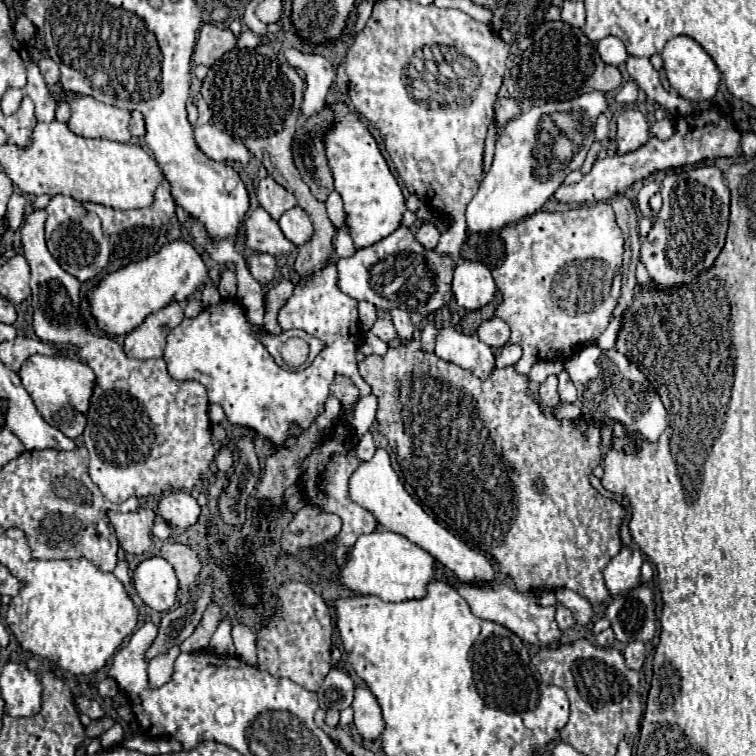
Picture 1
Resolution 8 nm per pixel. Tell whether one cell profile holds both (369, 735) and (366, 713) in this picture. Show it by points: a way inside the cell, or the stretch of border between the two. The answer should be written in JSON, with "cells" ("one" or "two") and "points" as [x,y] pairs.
{"cells":"one","points":[[366,724]]}

